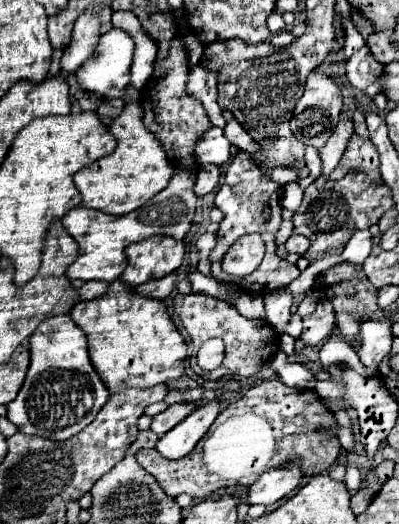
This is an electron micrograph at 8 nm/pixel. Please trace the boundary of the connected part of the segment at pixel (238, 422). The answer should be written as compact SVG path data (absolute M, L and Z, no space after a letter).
M273 377L273 379L265 379L265 381L257 383L255 387L247 389L241 399L237 399L225 411L221 411L219 417L215 419L215 423L205 433L205 437L201 437L201 441L195 445L195 449L189 455L169 461L155 449L141 449L137 453L137 461L141 463L143 469L147 469L157 479L157 483L163 487L163 491L167 495L177 497L181 493L187 493L193 499L205 499L221 489L249 487L267 469L289 467L297 459L301 461L299 467L303 471L303 477L315 475L315 469L317 469L317 473L325 473L337 461L337 457L341 453L341 443L335 435L337 429L339 429L339 423L335 421L333 413L323 403L323 399L315 397L315 393L309 389L297 391L293 387L287 387L285 383L281 383L281 379Z

